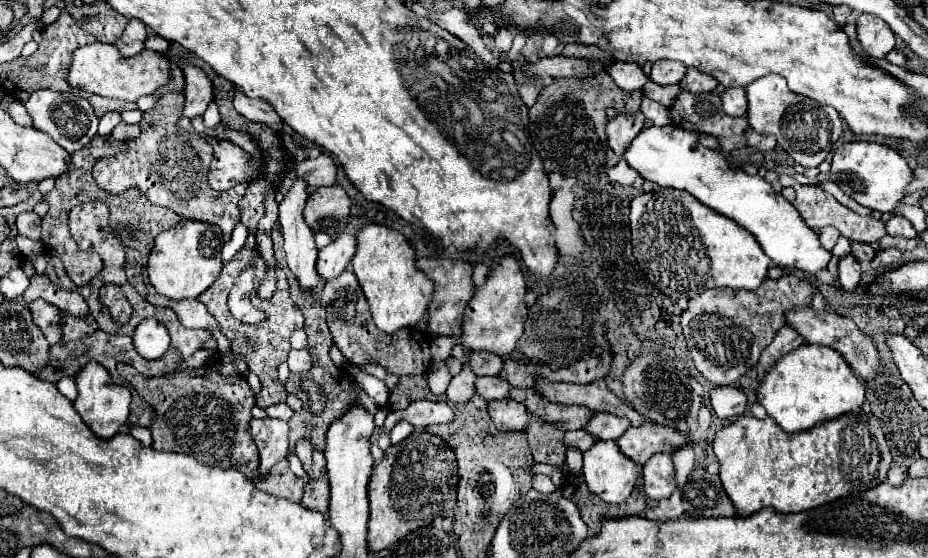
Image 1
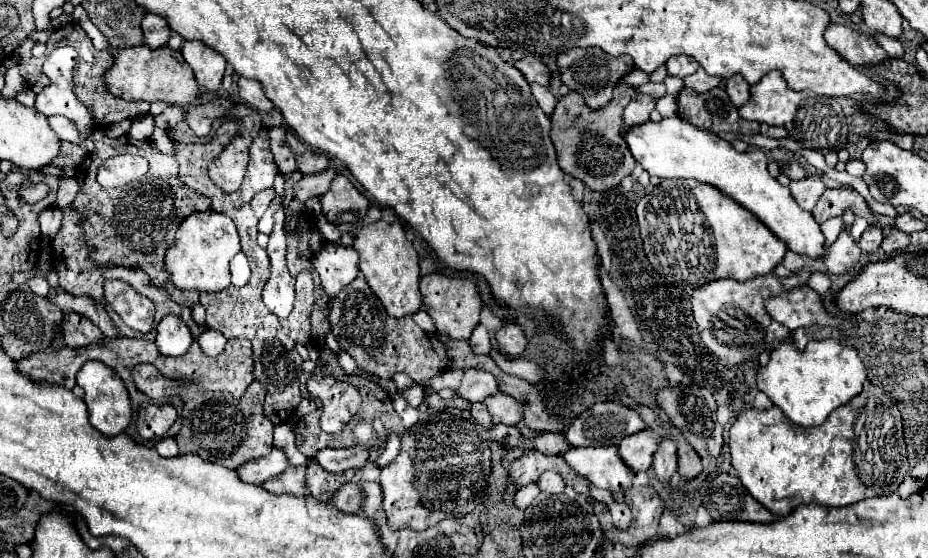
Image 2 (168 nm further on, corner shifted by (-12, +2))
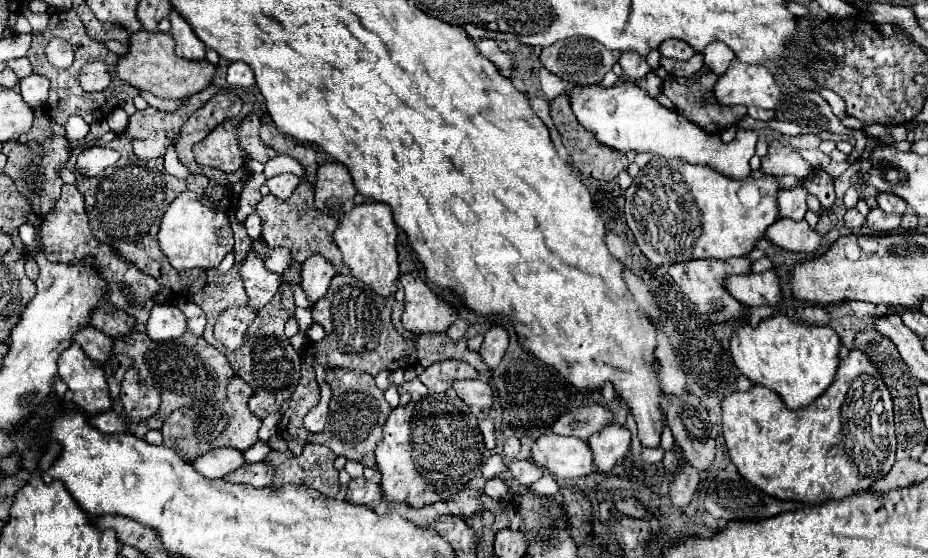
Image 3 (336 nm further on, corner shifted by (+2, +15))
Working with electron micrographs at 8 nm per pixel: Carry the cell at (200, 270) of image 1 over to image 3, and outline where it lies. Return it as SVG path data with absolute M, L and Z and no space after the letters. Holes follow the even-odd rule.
M186 190L182 192L164 212L158 242L162 252L166 252L170 264L176 270L188 270L188 268L216 268L222 258L232 252L234 238L228 214L214 206L208 198L200 198L194 192Z

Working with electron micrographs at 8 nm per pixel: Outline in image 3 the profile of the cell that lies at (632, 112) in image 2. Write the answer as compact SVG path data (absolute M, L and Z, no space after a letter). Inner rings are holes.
M622 52L620 64L628 76L628 80L624 80L624 82L636 82L638 78L644 78L650 70L646 58L638 56L638 52Z

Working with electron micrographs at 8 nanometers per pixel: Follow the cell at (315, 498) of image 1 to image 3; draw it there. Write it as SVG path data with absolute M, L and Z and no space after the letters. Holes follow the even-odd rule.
M356 478L350 482L350 486L346 488L346 498L354 504L370 504L378 498L382 498L382 490L378 480L364 480L364 478Z

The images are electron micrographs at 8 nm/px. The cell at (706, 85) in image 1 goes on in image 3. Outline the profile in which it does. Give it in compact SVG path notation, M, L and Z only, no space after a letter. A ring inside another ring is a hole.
M694 54L694 56L692 56L690 60L686 60L686 62L682 62L682 60L670 60L670 58L662 58L662 60L660 60L660 66L662 66L666 72L674 74L674 76L690 78L690 76L694 76L694 74L698 74L698 72L702 70L704 60L702 60L700 54Z

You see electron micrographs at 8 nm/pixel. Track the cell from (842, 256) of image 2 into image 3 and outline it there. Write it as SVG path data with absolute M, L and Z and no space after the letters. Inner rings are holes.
M790 218L776 220L766 230L764 238L770 240L778 248L792 250L792 252L806 252L806 254L814 254L822 242L822 236L814 232L806 220L794 222Z

